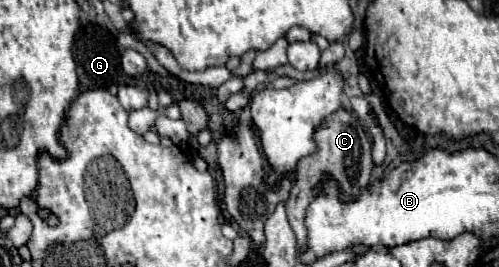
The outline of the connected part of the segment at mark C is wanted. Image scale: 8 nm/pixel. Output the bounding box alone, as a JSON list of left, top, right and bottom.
[286,109,372,245]

